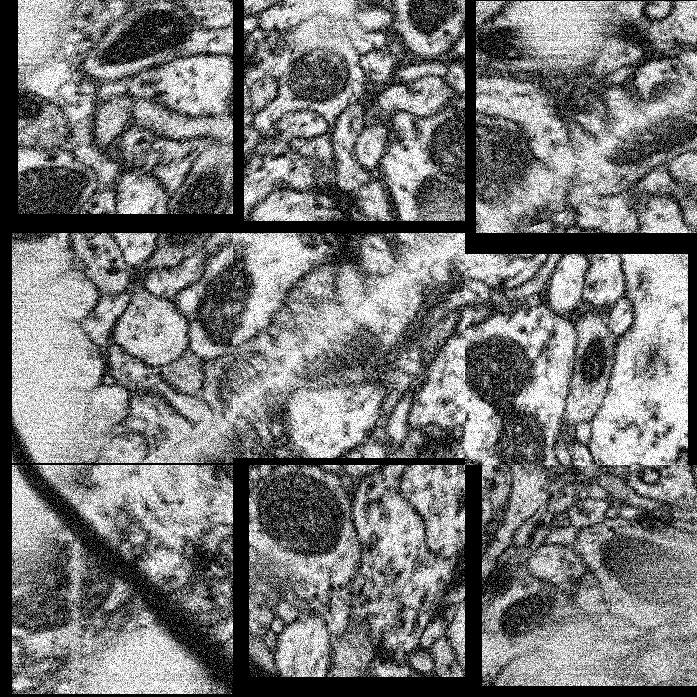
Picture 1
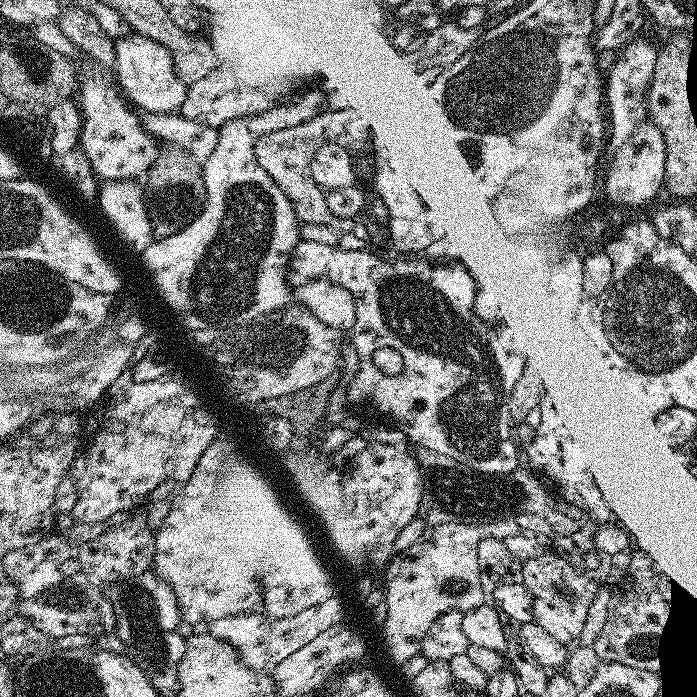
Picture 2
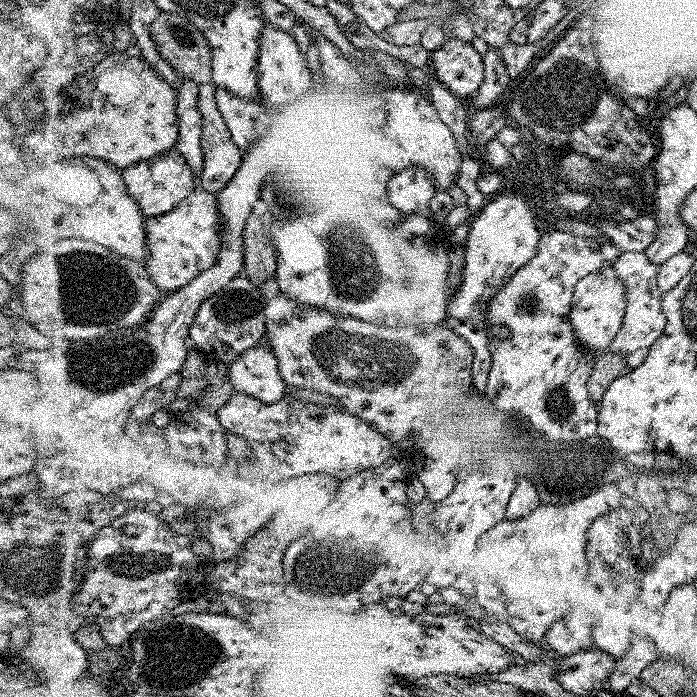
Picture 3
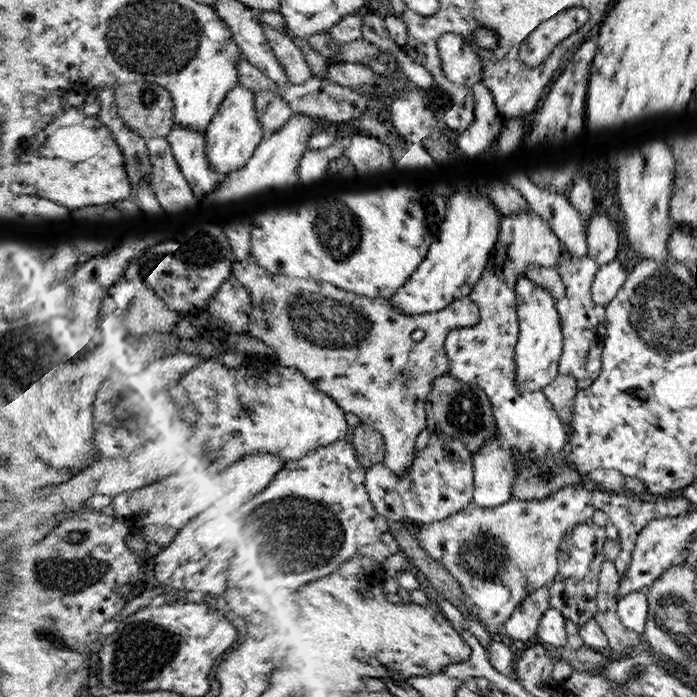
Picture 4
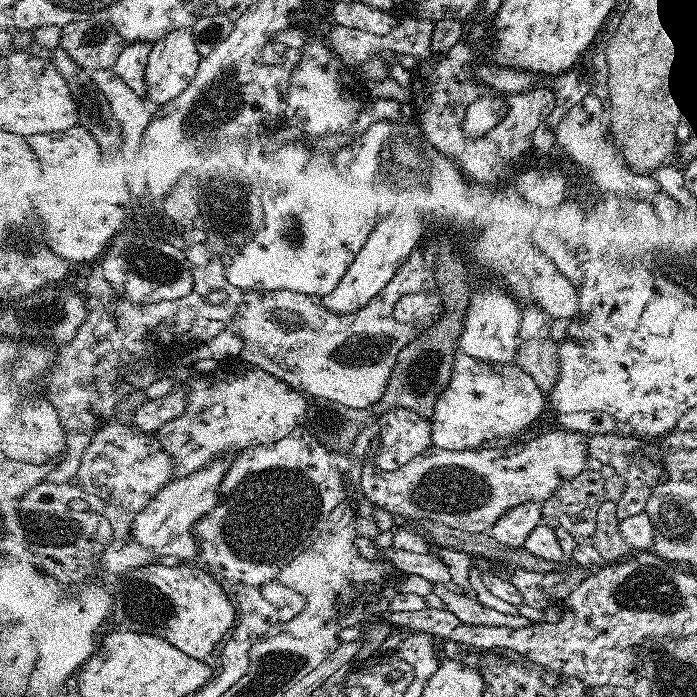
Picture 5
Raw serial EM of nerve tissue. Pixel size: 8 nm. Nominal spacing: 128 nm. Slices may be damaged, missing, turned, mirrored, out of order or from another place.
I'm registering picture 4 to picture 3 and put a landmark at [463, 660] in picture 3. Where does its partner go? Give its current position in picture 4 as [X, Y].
[443, 661]

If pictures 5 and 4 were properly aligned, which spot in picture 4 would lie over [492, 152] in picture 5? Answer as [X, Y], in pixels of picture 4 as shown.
[547, 180]

